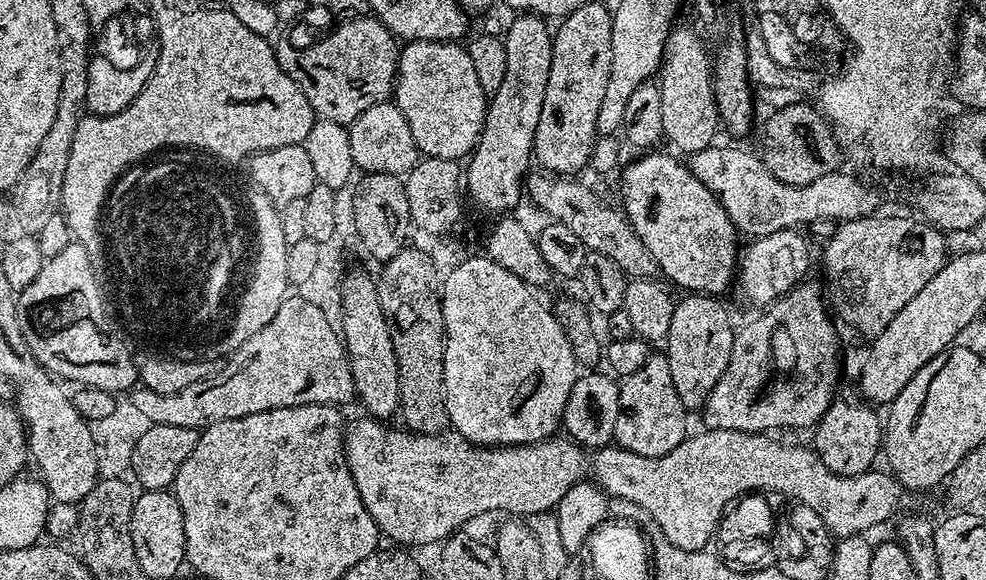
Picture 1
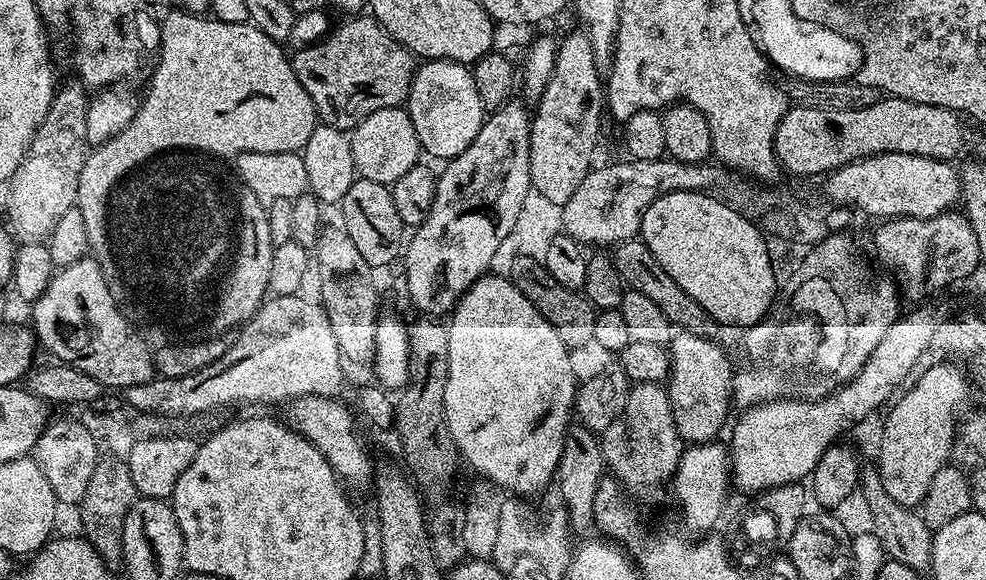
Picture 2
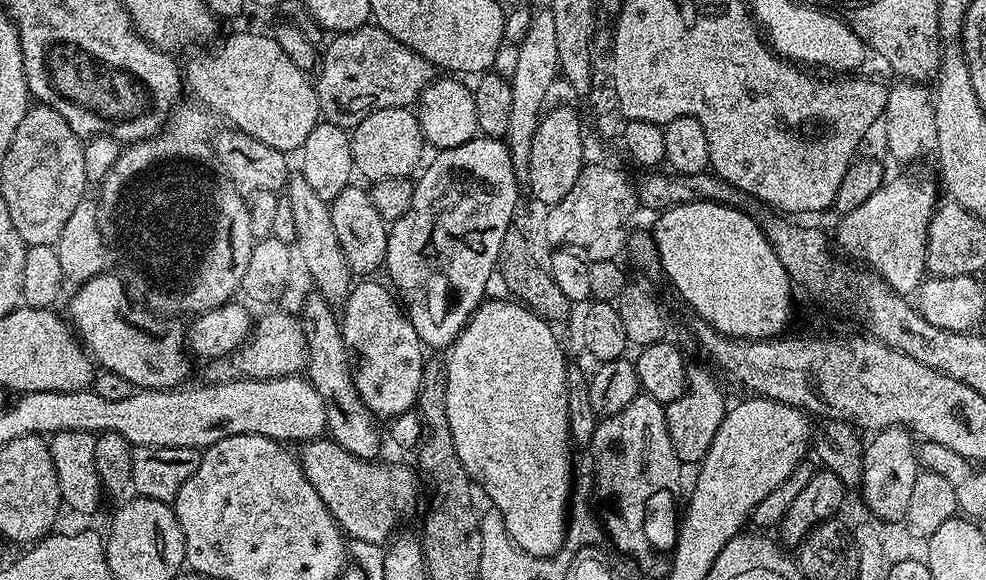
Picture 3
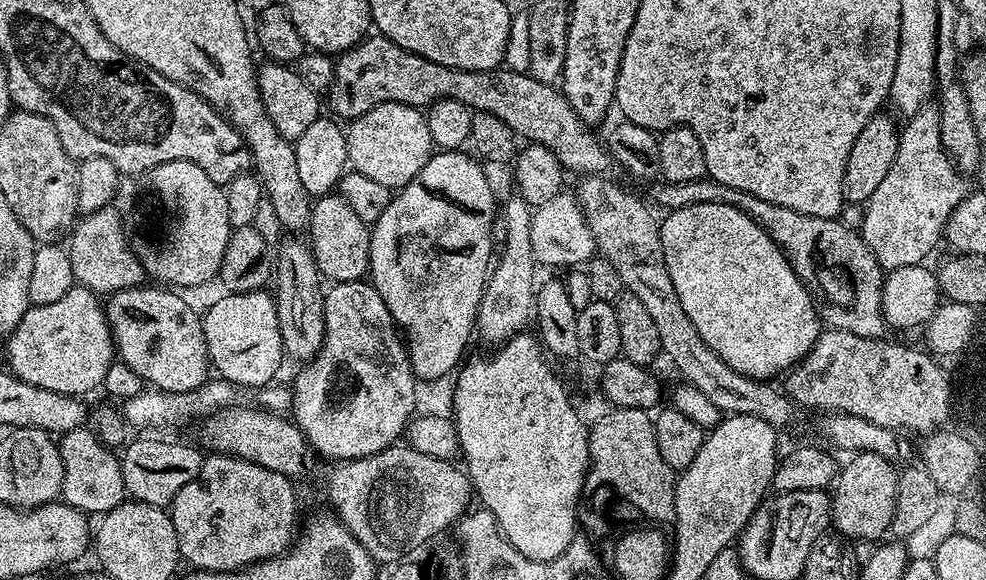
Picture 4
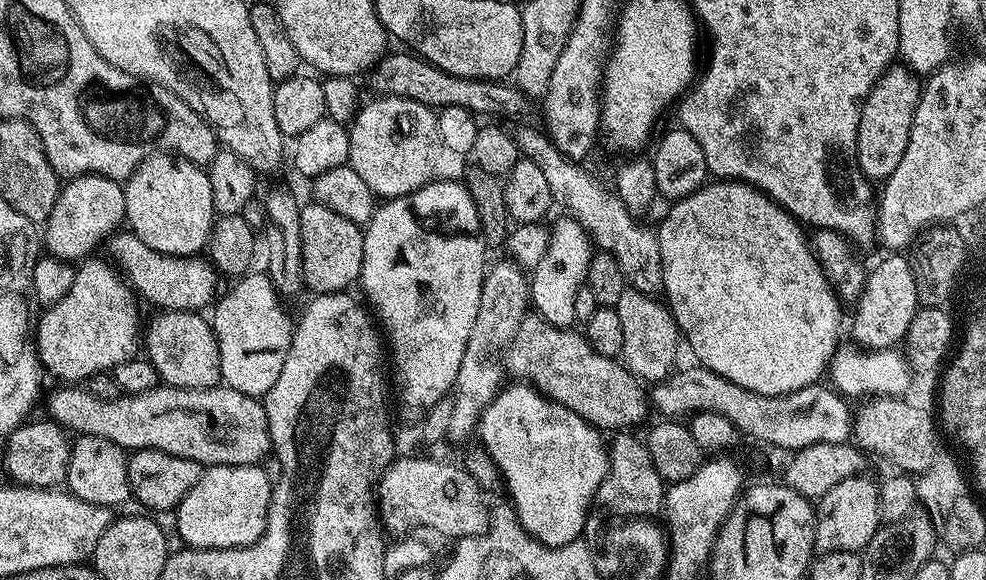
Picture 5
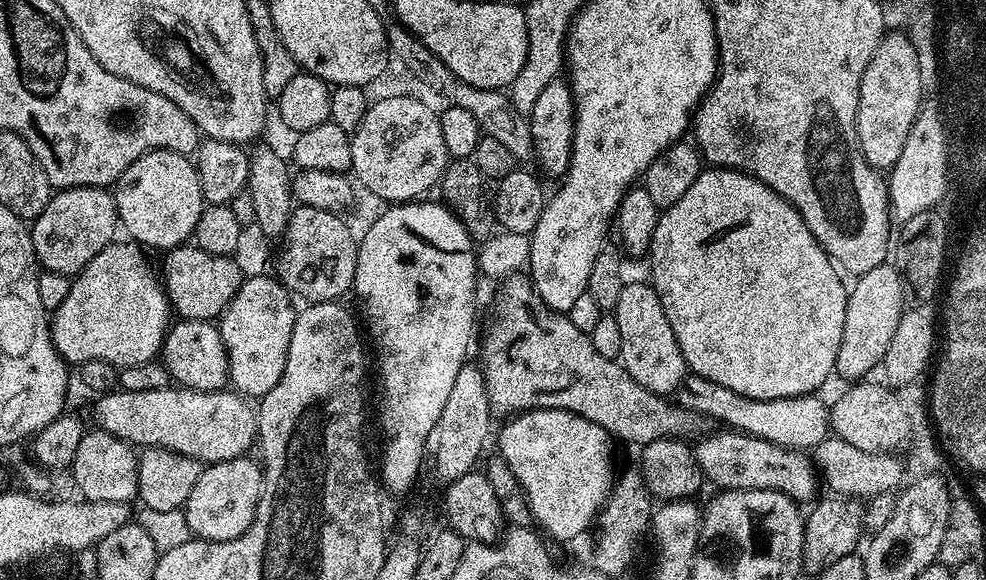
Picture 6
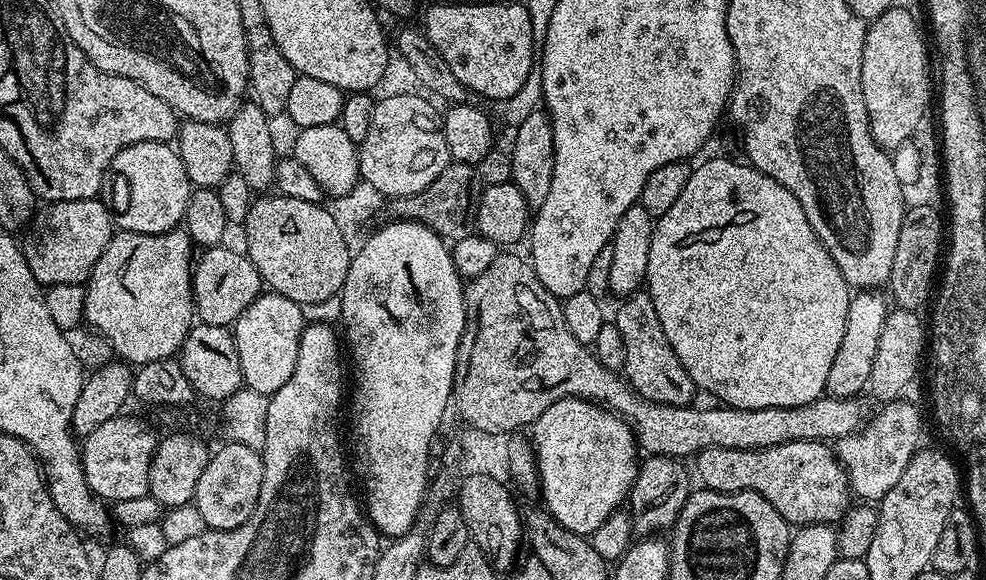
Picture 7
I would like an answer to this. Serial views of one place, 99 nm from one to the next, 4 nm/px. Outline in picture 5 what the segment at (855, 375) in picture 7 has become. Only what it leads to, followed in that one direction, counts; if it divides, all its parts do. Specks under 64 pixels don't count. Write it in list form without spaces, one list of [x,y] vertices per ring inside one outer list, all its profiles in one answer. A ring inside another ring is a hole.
[[[888,254],[873,272],[871,269],[867,273],[864,290],[854,306],[856,313],[852,316],[851,339],[869,350],[895,349],[908,335],[908,327],[919,307],[921,303],[911,259],[904,254]]]

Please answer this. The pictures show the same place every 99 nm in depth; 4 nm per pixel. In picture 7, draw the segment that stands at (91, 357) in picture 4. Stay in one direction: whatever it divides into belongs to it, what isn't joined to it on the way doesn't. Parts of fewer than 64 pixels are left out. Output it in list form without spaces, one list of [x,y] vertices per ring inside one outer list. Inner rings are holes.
[[[173,230],[163,232],[162,234],[138,234],[137,232],[117,231],[113,235],[112,240],[106,246],[106,250],[102,254],[102,258],[98,258],[98,262],[94,266],[94,270],[88,275],[86,281],[86,302],[84,303],[84,320],[89,329],[95,330],[108,340],[110,346],[113,347],[115,355],[121,361],[127,362],[132,366],[139,366],[146,362],[158,362],[158,358],[173,358],[179,353],[180,348],[184,344],[184,340],[188,337],[188,332],[194,327],[194,305],[192,302],[192,274],[194,271],[194,245],[187,231]]]

